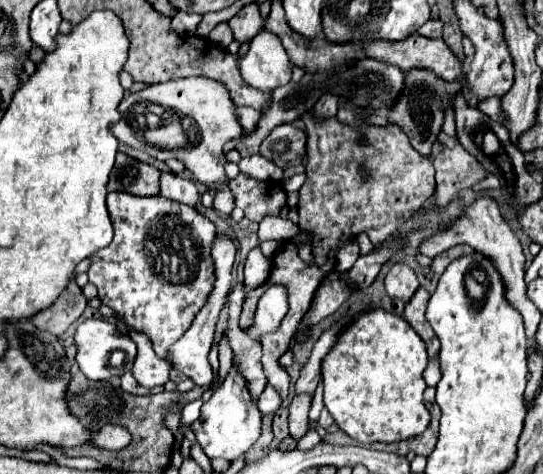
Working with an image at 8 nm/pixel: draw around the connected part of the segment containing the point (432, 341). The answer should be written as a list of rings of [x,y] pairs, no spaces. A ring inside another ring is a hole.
[[[419,287],[413,295],[413,299],[407,301],[403,317],[407,319],[407,323],[417,331],[417,335],[425,341],[427,346],[428,358],[434,358],[439,353],[439,339],[435,335],[435,331],[431,329],[429,321],[425,319],[425,309],[427,309],[427,301],[429,301],[431,293],[423,287]]]

